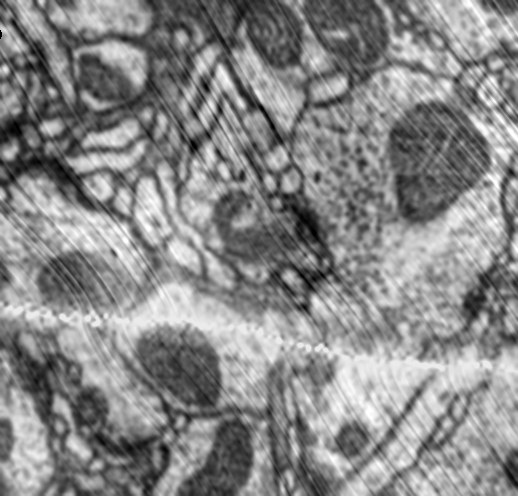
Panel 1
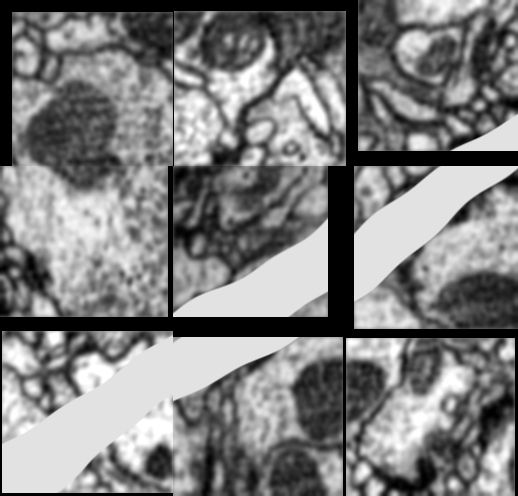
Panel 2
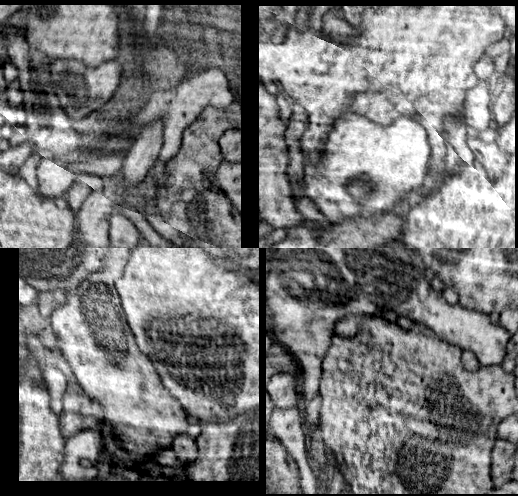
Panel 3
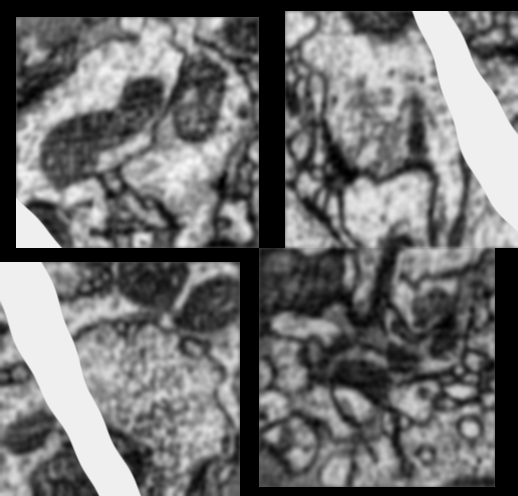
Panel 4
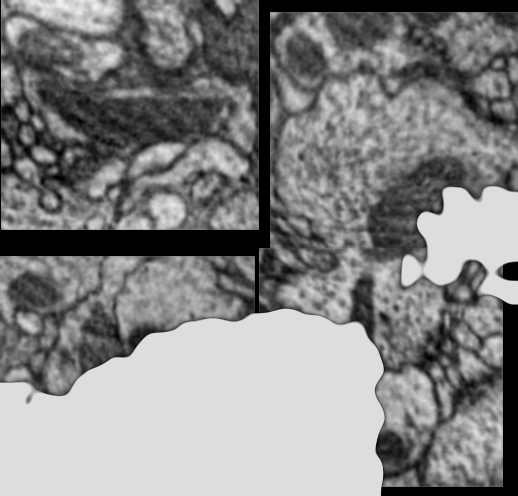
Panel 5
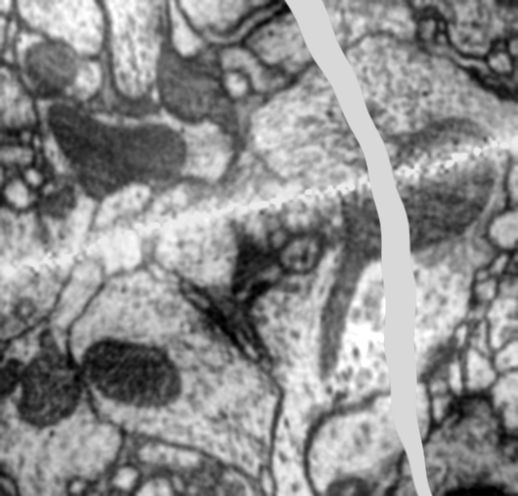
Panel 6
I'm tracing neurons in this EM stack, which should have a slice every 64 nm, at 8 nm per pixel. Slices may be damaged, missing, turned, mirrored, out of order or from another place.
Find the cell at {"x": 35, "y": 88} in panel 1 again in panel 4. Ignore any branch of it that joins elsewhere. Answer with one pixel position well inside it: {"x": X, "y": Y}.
{"x": 481, "y": 317}

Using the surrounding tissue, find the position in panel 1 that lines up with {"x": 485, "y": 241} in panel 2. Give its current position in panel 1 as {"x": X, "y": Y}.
{"x": 61, "y": 227}

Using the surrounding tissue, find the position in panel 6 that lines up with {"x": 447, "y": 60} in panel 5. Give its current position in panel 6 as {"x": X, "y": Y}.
{"x": 452, "y": 37}

